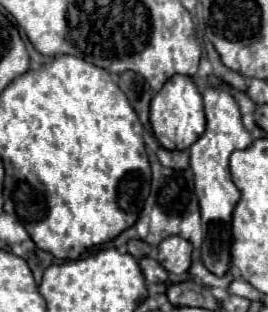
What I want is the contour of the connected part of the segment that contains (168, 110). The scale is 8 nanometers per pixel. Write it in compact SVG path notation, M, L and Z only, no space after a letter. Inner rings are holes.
M174 75L164 83L164 87L154 95L152 105L150 105L150 123L156 139L160 141L162 147L166 149L188 149L202 133L206 127L204 119L204 105L202 105L202 95L188 75Z

